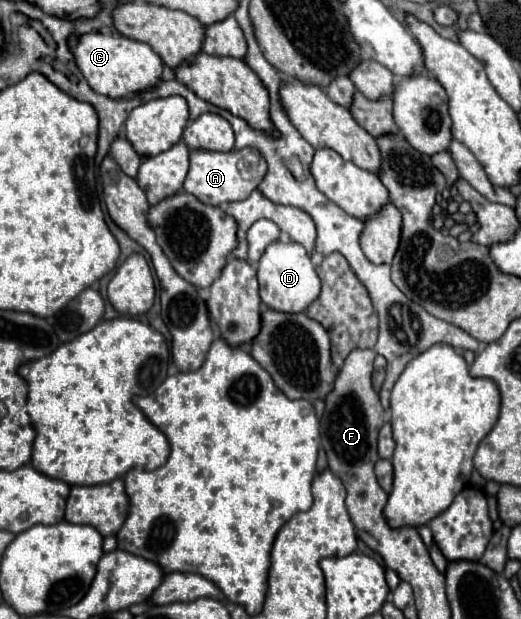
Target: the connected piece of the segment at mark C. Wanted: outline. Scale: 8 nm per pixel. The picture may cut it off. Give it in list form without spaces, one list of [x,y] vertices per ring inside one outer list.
[[[93,31],[93,33],[69,37],[69,49],[71,49],[83,77],[91,85],[91,89],[101,95],[121,99],[129,91],[137,93],[141,89],[155,87],[161,81],[163,61],[151,47],[147,47],[147,43],[133,41],[123,35],[113,35],[113,33],[103,35],[99,31]]]

